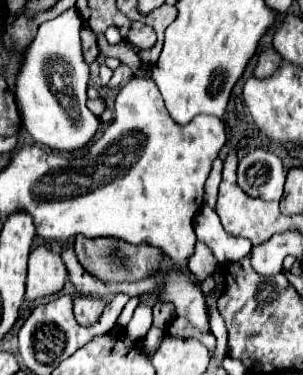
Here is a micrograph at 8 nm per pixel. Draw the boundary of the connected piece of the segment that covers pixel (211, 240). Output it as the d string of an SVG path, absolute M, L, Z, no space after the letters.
M204 205L196 217L194 217L194 229L198 241L206 243L212 251L218 263L234 263L250 253L252 243L240 237L230 237L224 227L220 225L220 219L214 209Z

